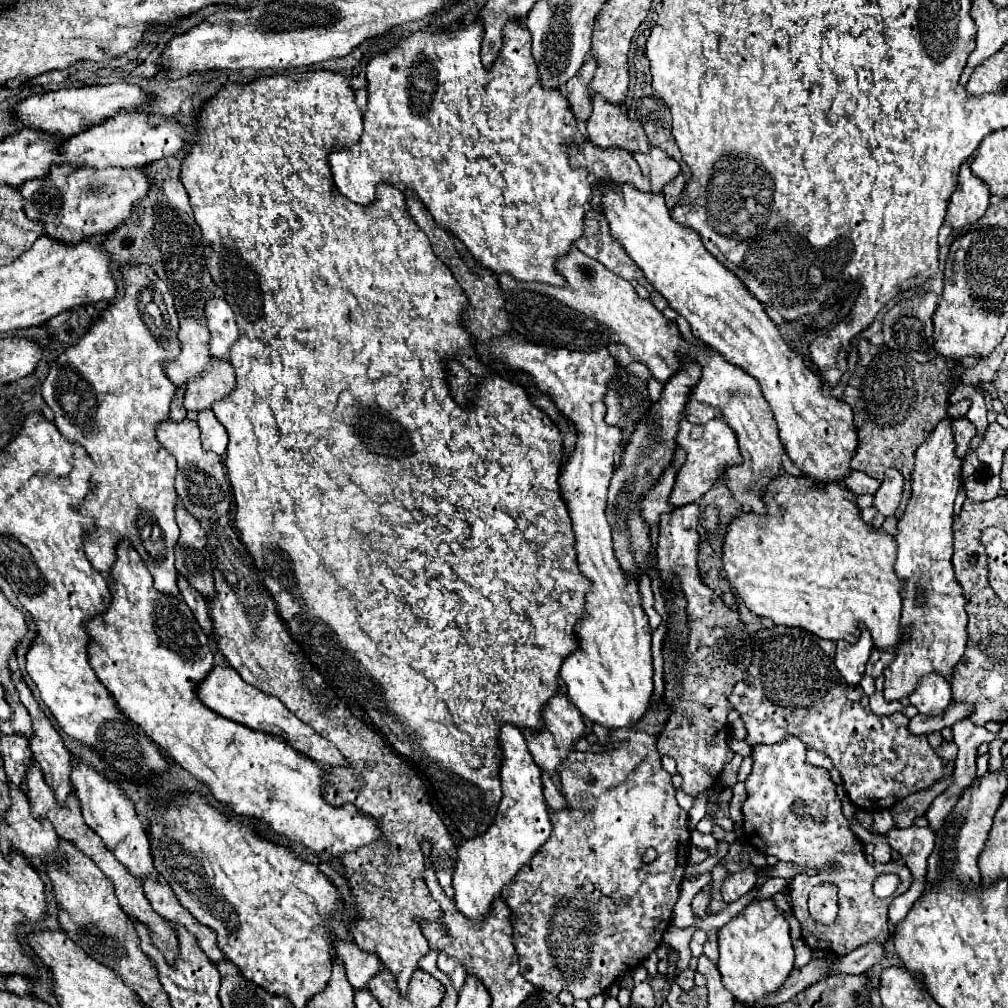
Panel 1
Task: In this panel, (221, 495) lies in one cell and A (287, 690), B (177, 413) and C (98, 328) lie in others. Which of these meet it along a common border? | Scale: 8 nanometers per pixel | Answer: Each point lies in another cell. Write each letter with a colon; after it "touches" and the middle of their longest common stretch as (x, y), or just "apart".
A: touches (216, 520)
B: touches (177, 420)
C: touches (171, 455)

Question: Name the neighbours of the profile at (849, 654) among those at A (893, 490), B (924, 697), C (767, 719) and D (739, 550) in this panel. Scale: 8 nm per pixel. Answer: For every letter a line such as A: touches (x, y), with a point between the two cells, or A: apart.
A: apart
B: apart
C: touches (839, 671)
D: touches (859, 636)

